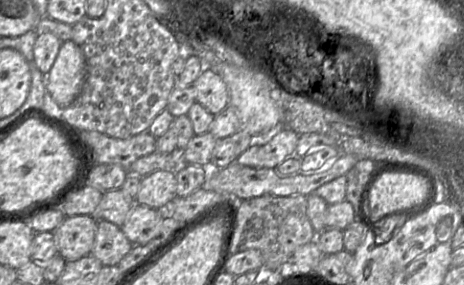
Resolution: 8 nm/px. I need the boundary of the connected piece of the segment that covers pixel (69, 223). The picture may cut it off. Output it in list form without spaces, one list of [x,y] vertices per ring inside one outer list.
[[[92,215],[66,216],[53,231],[57,254],[66,262],[90,255],[97,232],[97,223]]]

